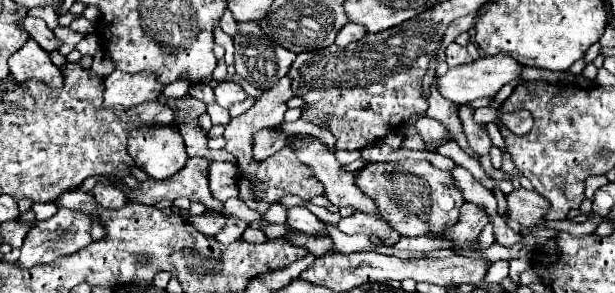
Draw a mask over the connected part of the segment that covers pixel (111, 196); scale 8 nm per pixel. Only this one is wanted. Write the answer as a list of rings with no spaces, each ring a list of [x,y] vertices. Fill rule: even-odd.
[[[97,183],[93,189],[93,195],[97,199],[99,205],[103,205],[105,209],[119,209],[123,205],[127,205],[127,197],[123,191],[115,189],[109,183]]]

